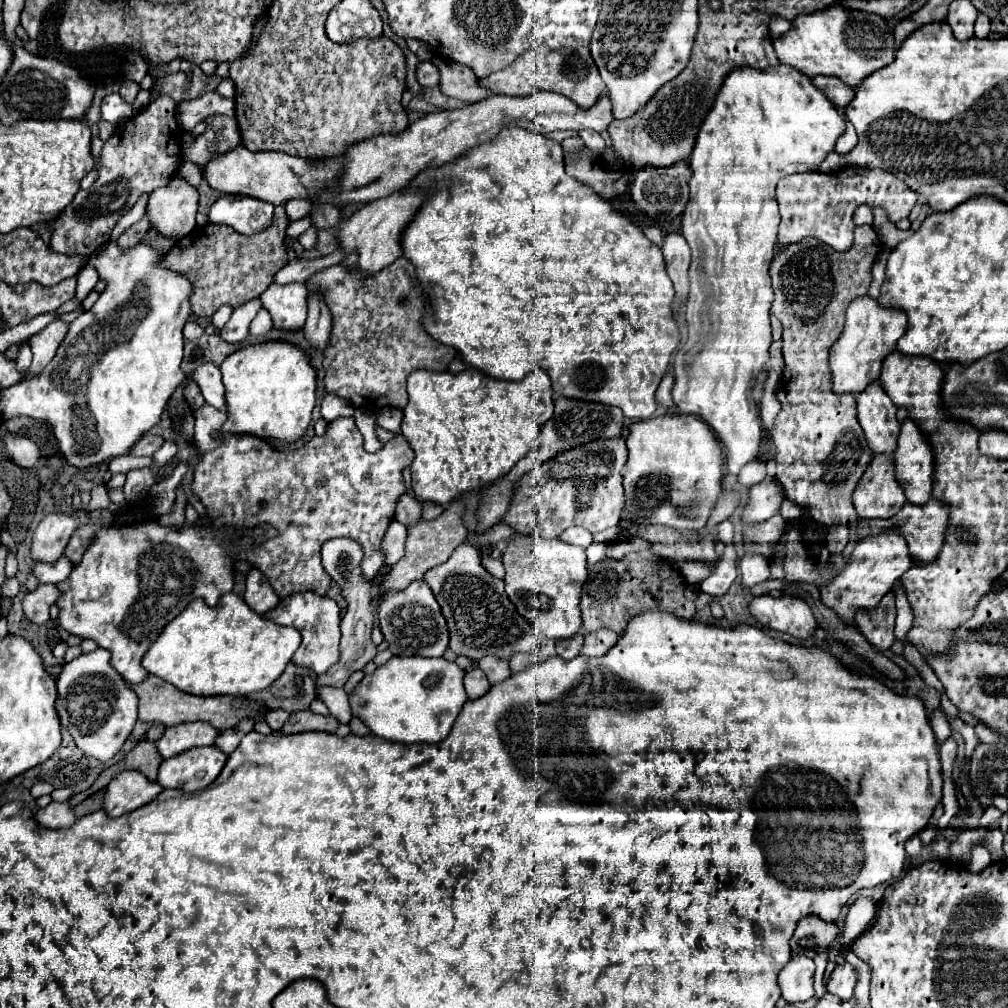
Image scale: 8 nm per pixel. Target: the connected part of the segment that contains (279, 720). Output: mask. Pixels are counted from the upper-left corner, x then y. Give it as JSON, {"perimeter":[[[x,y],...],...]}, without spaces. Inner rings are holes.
{"perimeter":[[[270,710],[264,720],[270,724],[270,728],[272,728],[274,732],[278,732],[288,718],[290,718],[290,712],[286,712],[286,710]]]}

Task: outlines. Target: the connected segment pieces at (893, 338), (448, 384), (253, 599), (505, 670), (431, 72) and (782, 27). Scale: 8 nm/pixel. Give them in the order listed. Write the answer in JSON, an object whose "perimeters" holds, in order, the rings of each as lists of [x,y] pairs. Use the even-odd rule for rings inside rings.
{"perimeters":[[[[870,296],[856,298],[846,310],[846,322],[840,338],[830,346],[830,374],[834,394],[860,394],[868,384],[880,378],[882,362],[888,354],[896,352],[896,342],[906,330],[906,318],[902,310],[882,308]]],[[[476,368],[460,374],[428,374],[416,370],[408,376],[408,406],[404,408],[404,418],[400,424],[400,434],[406,438],[408,446],[414,450],[412,470],[412,490],[418,500],[448,506],[462,492],[482,490],[492,482],[500,480],[510,472],[510,468],[534,446],[540,426],[552,416],[552,388],[550,378],[544,370],[536,368],[518,382],[494,380]]],[[[250,570],[248,578],[246,578],[244,600],[258,614],[270,612],[280,602],[280,598],[276,594],[272,594],[272,588],[268,586],[268,582],[264,582],[264,578],[260,578],[260,574],[256,574],[256,570]]],[[[488,656],[488,658],[480,660],[480,662],[478,662],[478,666],[484,670],[484,674],[488,676],[488,680],[490,680],[492,684],[504,682],[504,680],[512,674],[512,670],[510,670],[508,662],[506,662],[506,660],[502,660],[502,658],[496,658],[496,656]]],[[[428,60],[420,62],[418,68],[416,68],[416,80],[418,80],[420,86],[438,86],[440,76],[438,76],[436,66],[432,62],[428,62]]],[[[772,16],[772,22],[770,22],[770,34],[774,40],[778,40],[782,34],[786,34],[790,30],[790,22],[780,18],[780,16]]]]}

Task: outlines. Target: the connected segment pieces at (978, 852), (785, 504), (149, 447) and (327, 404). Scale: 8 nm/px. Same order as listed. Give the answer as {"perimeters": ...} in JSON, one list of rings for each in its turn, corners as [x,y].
{"perimeters":[[[[977,846],[973,849],[971,859],[967,864],[967,869],[970,872],[982,872],[984,868],[992,863],[990,854],[984,846]]],[[[784,498],[784,500],[782,500],[780,514],[782,514],[786,520],[796,520],[796,518],[802,516],[802,510],[800,510],[800,506],[796,506],[794,502],[788,502],[788,500]]],[[[144,434],[136,446],[132,448],[132,456],[152,456],[160,446],[164,444],[164,440],[160,436],[154,434]]],[[[326,393],[321,402],[321,415],[326,422],[332,422],[336,418],[352,418],[355,408],[352,408],[352,404],[346,399],[336,396],[336,394]]]]}

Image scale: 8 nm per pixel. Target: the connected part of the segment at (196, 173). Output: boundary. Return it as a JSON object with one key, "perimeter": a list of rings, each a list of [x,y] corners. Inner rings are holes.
{"perimeter":[[[184,162],[184,178],[186,178],[188,184],[192,182],[192,186],[198,186],[200,180],[202,180],[202,172],[192,162]]]}

